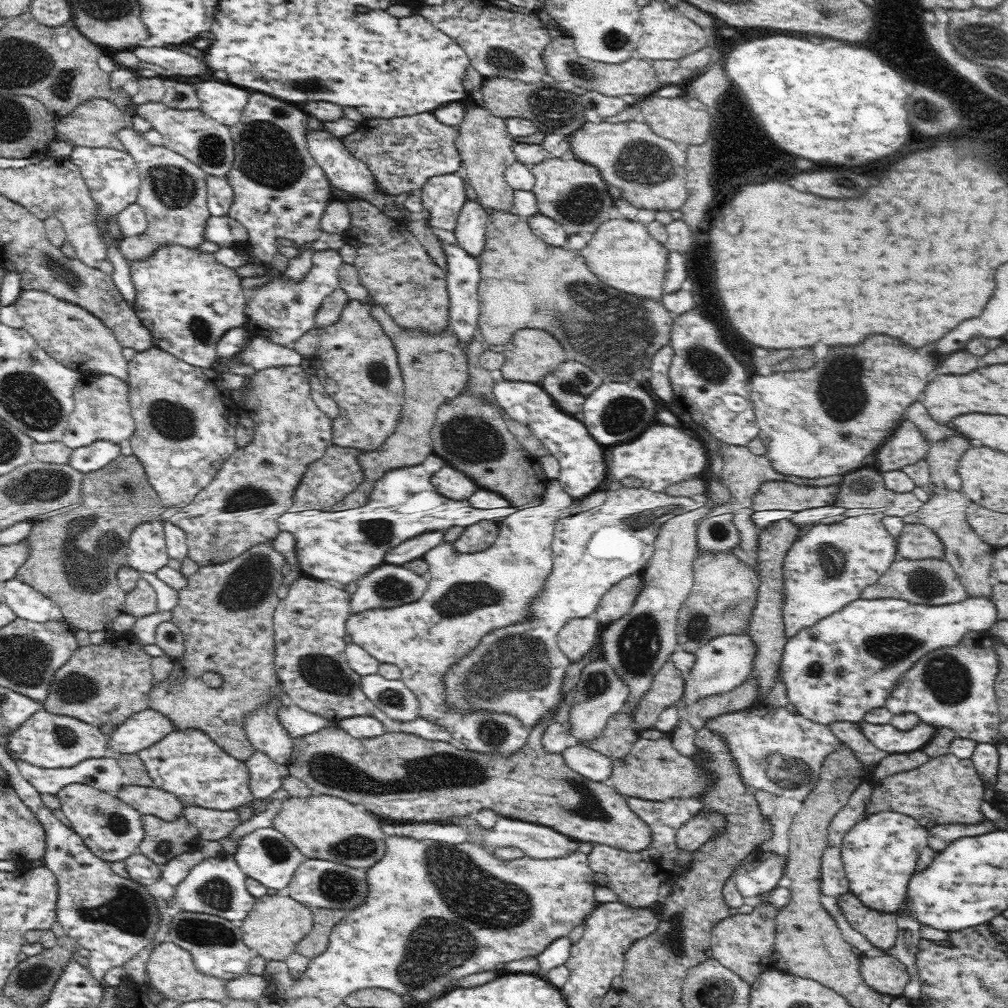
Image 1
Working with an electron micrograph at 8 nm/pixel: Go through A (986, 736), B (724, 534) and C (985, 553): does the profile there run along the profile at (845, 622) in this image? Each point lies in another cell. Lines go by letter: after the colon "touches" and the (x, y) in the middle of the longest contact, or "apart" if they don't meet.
A: touches (913, 663)
B: apart
C: touches (978, 596)

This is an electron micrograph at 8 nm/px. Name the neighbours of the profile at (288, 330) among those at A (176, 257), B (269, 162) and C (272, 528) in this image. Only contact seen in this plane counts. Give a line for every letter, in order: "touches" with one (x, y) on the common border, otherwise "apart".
A: touches (245, 308)
B: touches (305, 274)
C: touches (249, 345)

